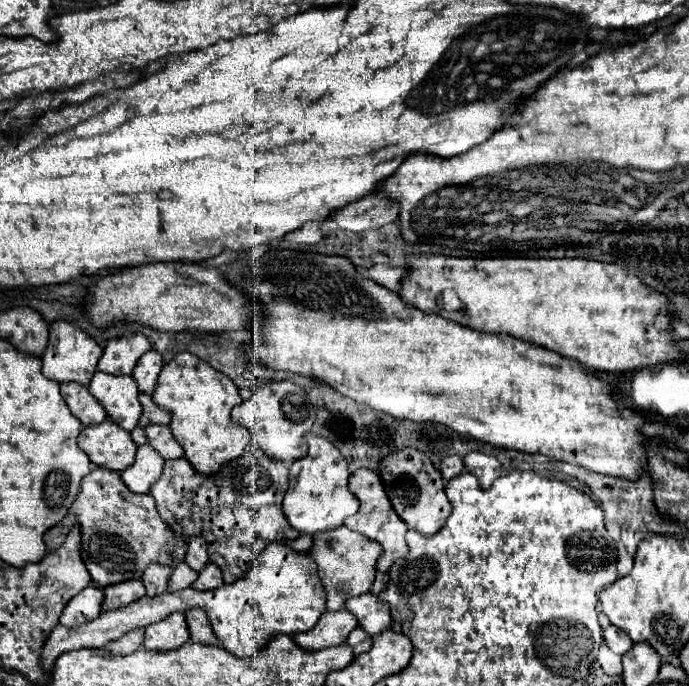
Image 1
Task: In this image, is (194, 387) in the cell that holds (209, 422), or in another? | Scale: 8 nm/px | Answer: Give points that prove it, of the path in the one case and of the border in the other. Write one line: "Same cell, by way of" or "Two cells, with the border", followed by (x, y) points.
Same cell, by way of (207, 420)

